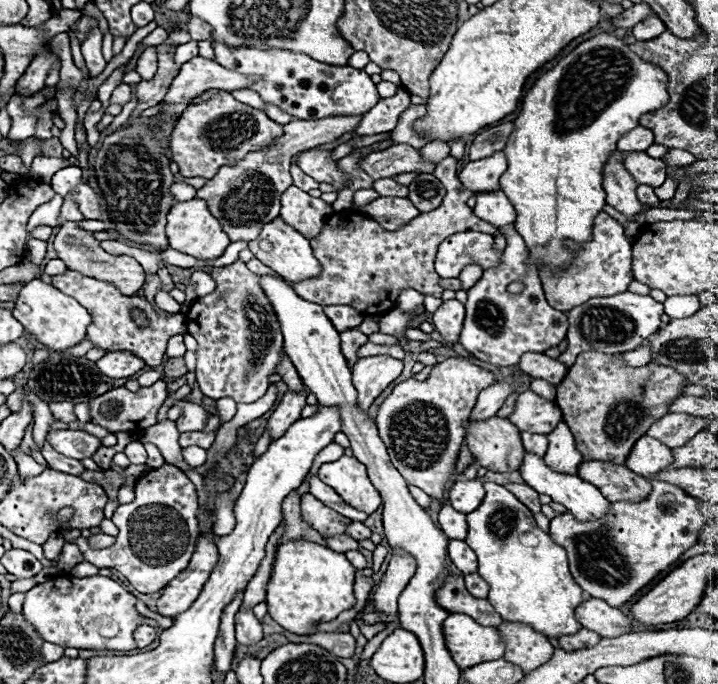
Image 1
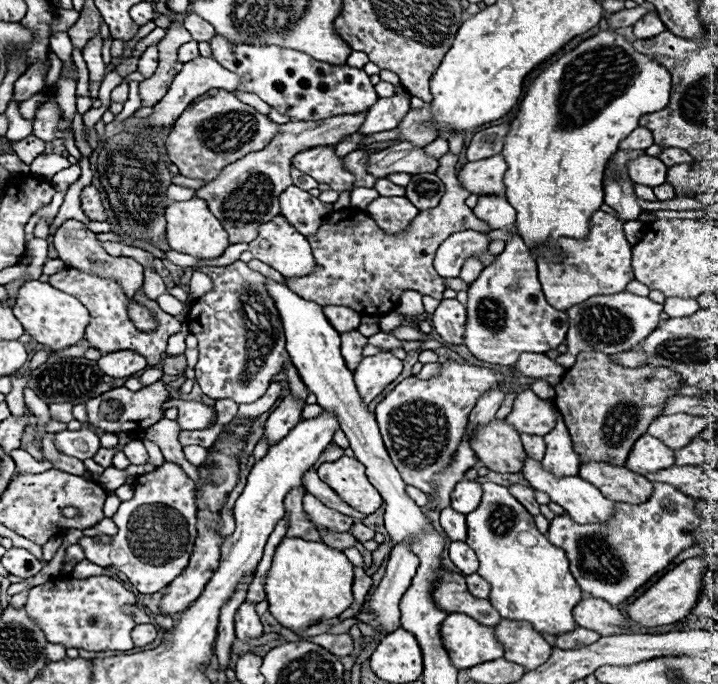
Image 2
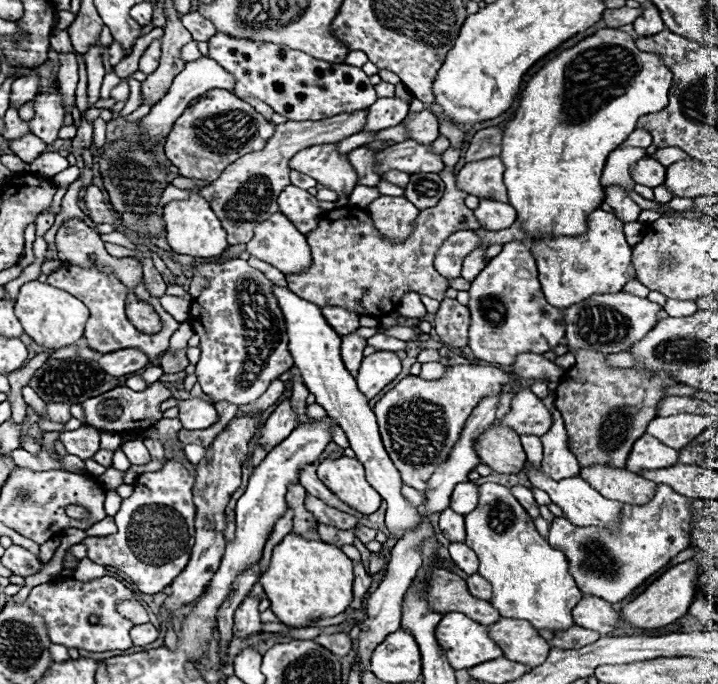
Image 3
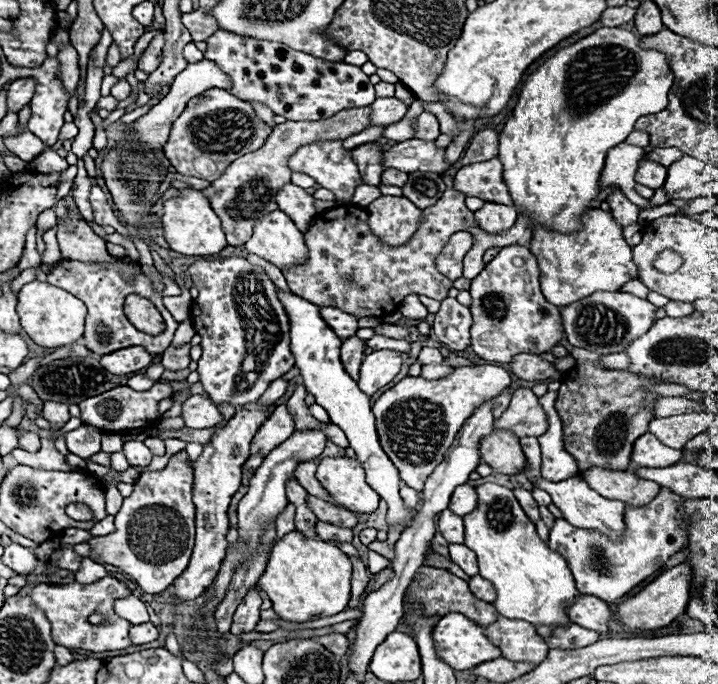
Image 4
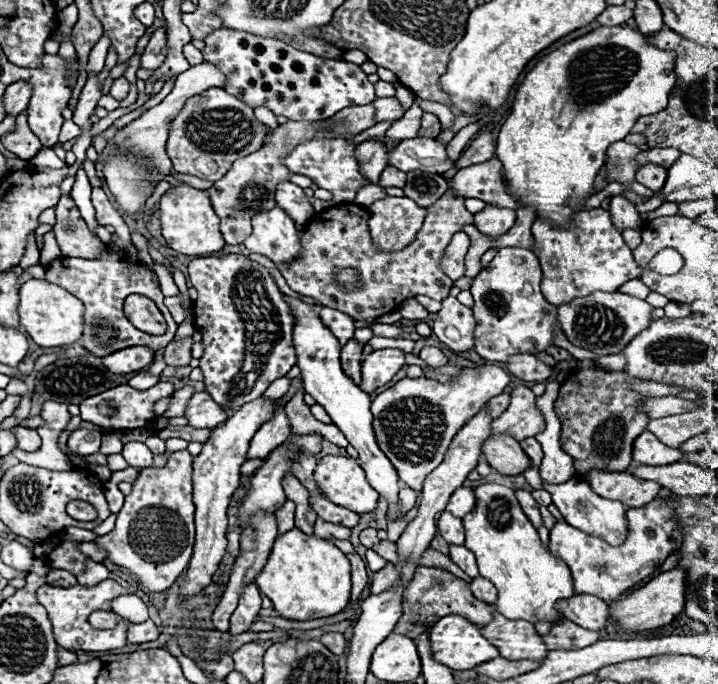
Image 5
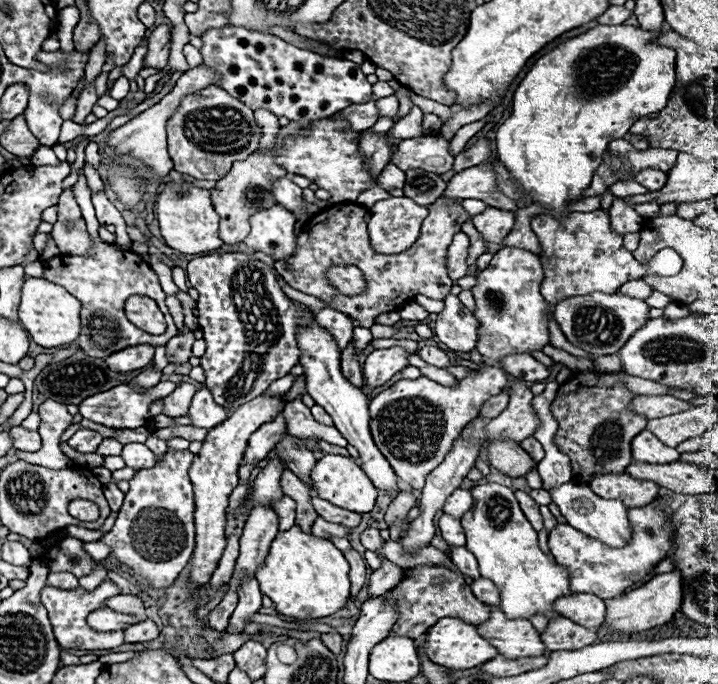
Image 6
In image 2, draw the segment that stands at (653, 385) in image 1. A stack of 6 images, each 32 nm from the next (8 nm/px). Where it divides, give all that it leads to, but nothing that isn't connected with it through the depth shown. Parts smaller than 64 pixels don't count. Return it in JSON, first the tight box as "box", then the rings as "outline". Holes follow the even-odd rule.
{"box":[554,352,682,466],"outline":[[[580,352],[576,364],[566,370],[562,382],[556,386],[554,404],[566,422],[574,452],[578,452],[582,464],[606,462],[624,466],[634,440],[646,434],[650,420],[662,414],[664,402],[674,396],[678,386],[682,386],[682,380],[668,368],[624,368],[602,352]]]}

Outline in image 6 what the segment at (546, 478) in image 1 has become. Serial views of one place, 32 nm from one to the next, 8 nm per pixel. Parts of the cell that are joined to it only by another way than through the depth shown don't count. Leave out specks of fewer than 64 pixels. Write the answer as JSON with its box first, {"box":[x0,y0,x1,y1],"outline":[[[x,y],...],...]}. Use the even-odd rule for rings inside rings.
{"box":[550,482,632,548],"outline":[[[566,482],[560,488],[550,490],[550,494],[552,494],[552,500],[558,504],[562,516],[568,520],[568,524],[578,528],[586,536],[600,540],[600,542],[608,544],[610,548],[622,548],[632,538],[628,508],[624,504],[620,504],[618,500],[604,500],[604,498],[596,496],[588,484],[576,484],[576,482]]]}

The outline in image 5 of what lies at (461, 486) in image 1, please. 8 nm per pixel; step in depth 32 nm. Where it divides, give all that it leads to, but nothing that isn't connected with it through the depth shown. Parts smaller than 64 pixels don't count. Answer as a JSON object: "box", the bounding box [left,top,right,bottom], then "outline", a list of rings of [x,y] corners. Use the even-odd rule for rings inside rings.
{"box":[446,488,474,518],"outline":[[[458,488],[452,496],[450,496],[450,500],[448,500],[448,504],[446,504],[446,512],[450,512],[450,514],[454,514],[456,518],[462,518],[466,512],[470,512],[474,508],[474,490],[472,488]]]}

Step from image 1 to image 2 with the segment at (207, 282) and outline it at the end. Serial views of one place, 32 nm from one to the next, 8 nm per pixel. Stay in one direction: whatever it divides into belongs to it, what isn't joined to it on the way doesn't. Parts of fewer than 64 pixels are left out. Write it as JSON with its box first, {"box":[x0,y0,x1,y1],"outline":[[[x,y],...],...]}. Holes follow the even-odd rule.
{"box":[189,271,213,298],"outline":[[[194,271],[189,283],[189,290],[199,298],[202,294],[211,290],[213,284],[212,280],[200,271]]]}

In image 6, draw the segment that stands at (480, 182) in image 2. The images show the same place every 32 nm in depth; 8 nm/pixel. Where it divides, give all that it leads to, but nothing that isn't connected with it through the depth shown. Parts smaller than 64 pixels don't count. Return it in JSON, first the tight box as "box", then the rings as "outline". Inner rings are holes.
{"box":[442,164,518,214],"outline":[[[478,164],[456,174],[448,182],[442,198],[448,202],[464,202],[468,198],[478,198],[478,200],[486,200],[488,206],[498,208],[498,210],[506,210],[514,214],[518,210],[510,198],[498,192],[496,176],[490,164]]]}

